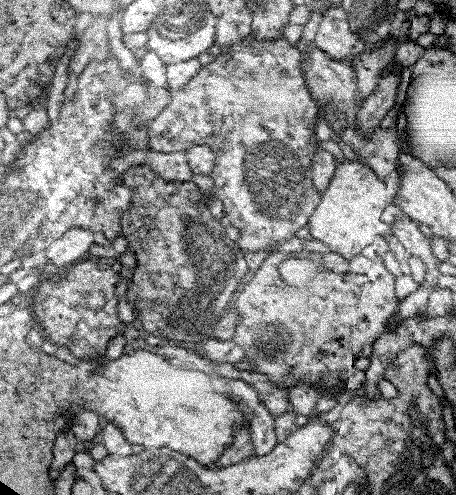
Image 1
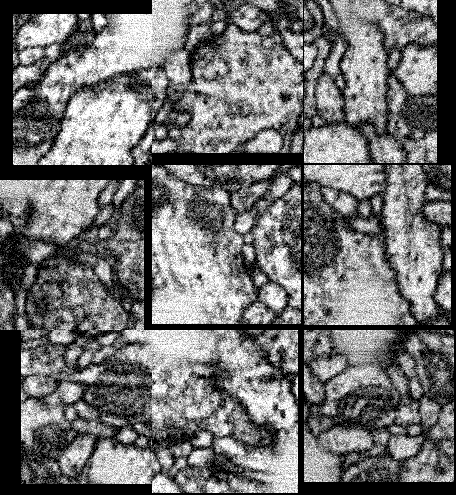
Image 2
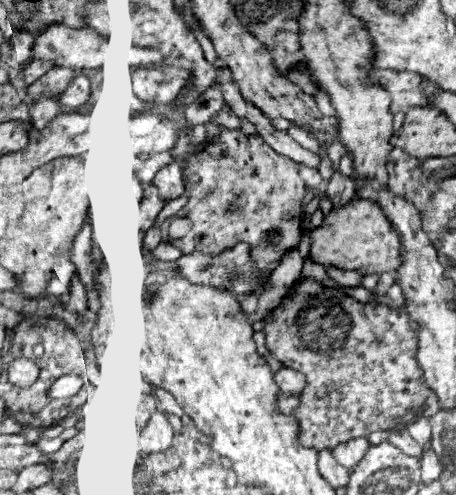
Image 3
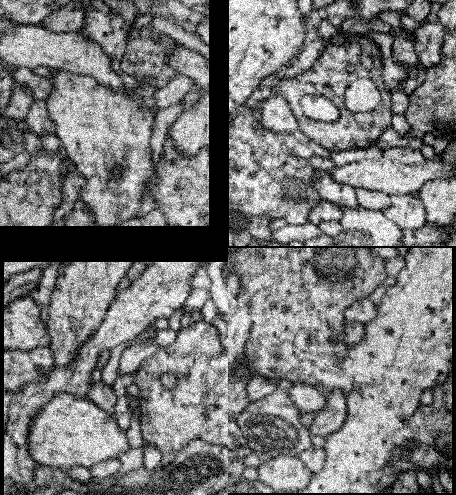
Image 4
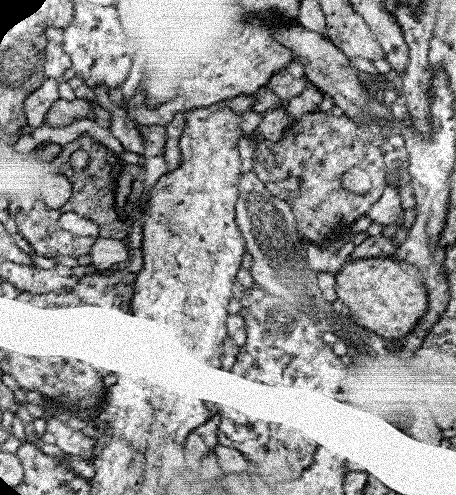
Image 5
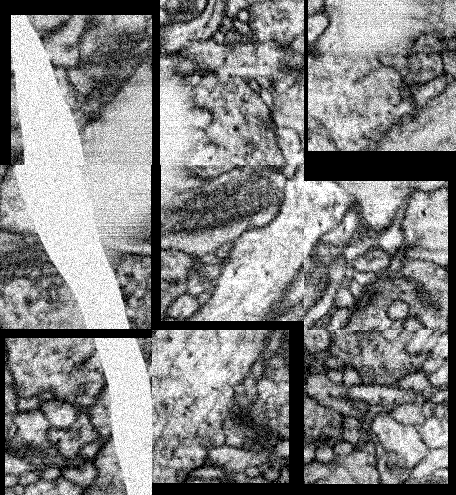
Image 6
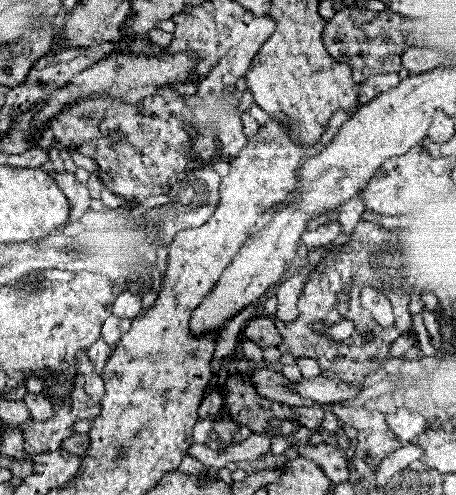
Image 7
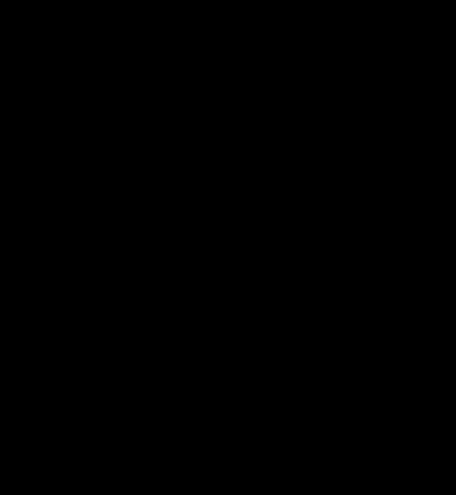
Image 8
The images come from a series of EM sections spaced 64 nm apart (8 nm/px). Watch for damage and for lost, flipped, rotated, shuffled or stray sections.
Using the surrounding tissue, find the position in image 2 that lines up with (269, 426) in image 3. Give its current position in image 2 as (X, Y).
(246, 340)

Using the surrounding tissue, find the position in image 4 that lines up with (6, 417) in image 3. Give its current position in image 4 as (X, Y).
(375, 139)

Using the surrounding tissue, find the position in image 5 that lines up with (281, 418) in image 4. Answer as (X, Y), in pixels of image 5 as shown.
(226, 488)

